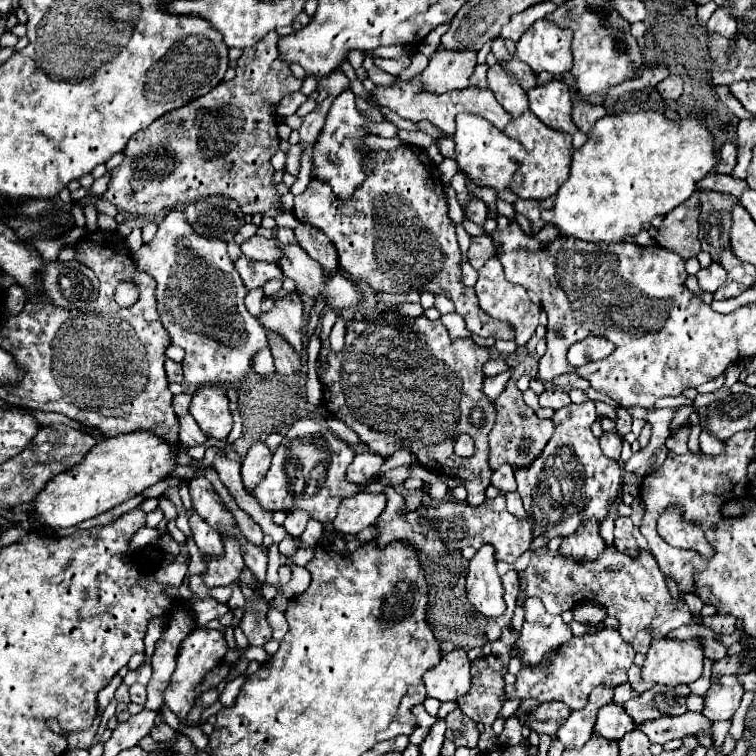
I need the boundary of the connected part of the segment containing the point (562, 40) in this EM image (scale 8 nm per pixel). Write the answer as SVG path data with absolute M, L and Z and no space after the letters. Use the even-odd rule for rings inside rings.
M543 19L523 33L517 41L515 55L535 73L547 71L551 75L561 75L573 65L571 41L573 33L569 29L559 29L555 23Z

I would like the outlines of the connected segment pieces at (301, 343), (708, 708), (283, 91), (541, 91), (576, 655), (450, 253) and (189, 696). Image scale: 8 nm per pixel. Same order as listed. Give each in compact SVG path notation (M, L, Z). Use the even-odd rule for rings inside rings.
M297 295L277 297L275 307L259 315L259 323L279 333L301 355L305 347L305 333L303 333L305 315L303 315L303 303Z
M719 675L703 697L705 707L701 713L711 721L731 719L739 707L741 695L743 695L743 687L735 675Z
M271 31L251 49L243 49L235 79L165 113L147 129L135 133L123 149L121 165L111 171L109 189L101 199L131 215L183 209L197 199L217 193L235 199L241 211L249 215L281 209L275 183L261 181L257 175L273 175L269 161L279 149L275 105L285 95L299 91L303 79L297 79L279 57L277 41L279 35Z
M549 81L547 85L537 85L527 93L531 111L551 129L565 131L573 137L573 147L581 147L587 135L571 119L571 97L563 81Z
M603 627L595 635L583 635L583 637L573 637L567 641L553 663L545 667L543 663L537 665L537 669L521 669L517 675L517 683L505 685L505 699L527 699L533 697L539 703L545 701L563 701L571 709L581 709L587 703L587 697L591 689L597 685L607 685L607 687L617 687L627 681L627 671L633 665L635 651L633 647L623 641L617 629Z
M401 145L399 149L391 151L375 151L363 161L363 171L367 173L367 179L355 189L351 199L345 203L337 199L333 189L323 183L321 179L311 173L311 181L307 189L295 197L293 215L297 221L307 223L311 227L317 227L323 231L331 243L337 249L339 255L339 269L349 275L355 283L367 283L373 291L383 293L443 293L455 303L457 313L465 319L467 329L479 337L495 337L503 341L513 341L515 329L511 329L509 323L495 321L487 313L483 313L477 305L477 297L473 293L473 287L463 285L461 281L461 251L455 235L455 223L449 219L445 189L439 179L437 165L427 157L423 147L417 145Z
M195 629L195 631L191 631L185 639L183 639L183 643L181 643L181 647L179 647L179 655L177 655L177 667L175 667L175 673L173 673L173 677L171 677L171 683L169 683L169 687L165 689L165 703L169 705L169 709L179 717L179 721L183 723L183 725L191 725L189 721L187 721L187 715L189 715L189 711L193 709L193 705L195 705L195 701L197 701L197 687L201 685L201 681L205 679L205 675L213 669L213 667L217 667L221 661L223 661L223 655L227 653L227 641L225 641L225 637L223 637L223 633L221 631L215 631L215 629Z

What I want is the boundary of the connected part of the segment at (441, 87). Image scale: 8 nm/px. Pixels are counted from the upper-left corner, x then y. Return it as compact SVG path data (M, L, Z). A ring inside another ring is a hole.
M439 49L429 59L429 65L421 73L423 87L431 93L447 93L453 89L465 89L475 69L475 51Z

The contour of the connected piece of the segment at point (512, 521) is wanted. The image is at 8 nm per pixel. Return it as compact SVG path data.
M385 489L387 495L387 507L377 519L377 531L379 539L375 541L379 547L387 545L389 541L403 539L411 545L417 545L417 551L425 555L439 557L445 551L463 549L465 545L473 545L479 549L483 543L491 543L495 547L495 557L507 563L515 563L531 545L533 533L525 519L513 517L505 507L505 497L499 499L487 499L483 505L471 507L457 501L441 501L439 507L419 507L411 513L403 511L403 497L393 489Z

